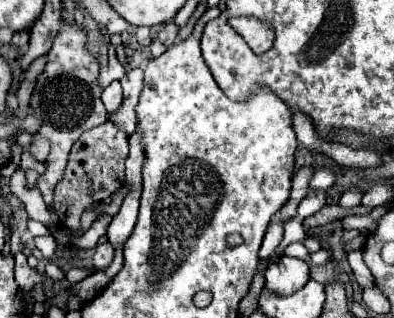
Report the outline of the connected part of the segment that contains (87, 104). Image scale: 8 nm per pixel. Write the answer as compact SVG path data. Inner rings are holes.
M62 21L62 27L48 53L48 65L44 73L38 77L38 83L30 99L34 115L42 119L42 129L38 131L38 135L50 139L52 143L52 151L46 161L48 169L36 181L36 187L42 191L48 209L52 209L52 185L60 179L60 169L66 167L66 157L72 149L72 143L78 141L84 131L106 123L106 107L100 99L102 89L98 87L96 81L100 73L100 65L86 51L84 41L86 41L86 31L78 23L68 25L66 21Z

